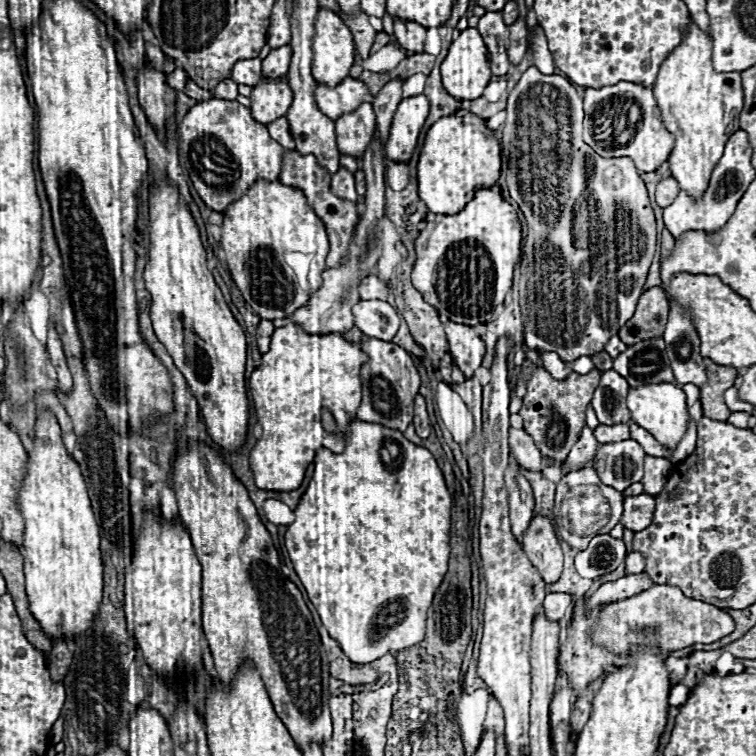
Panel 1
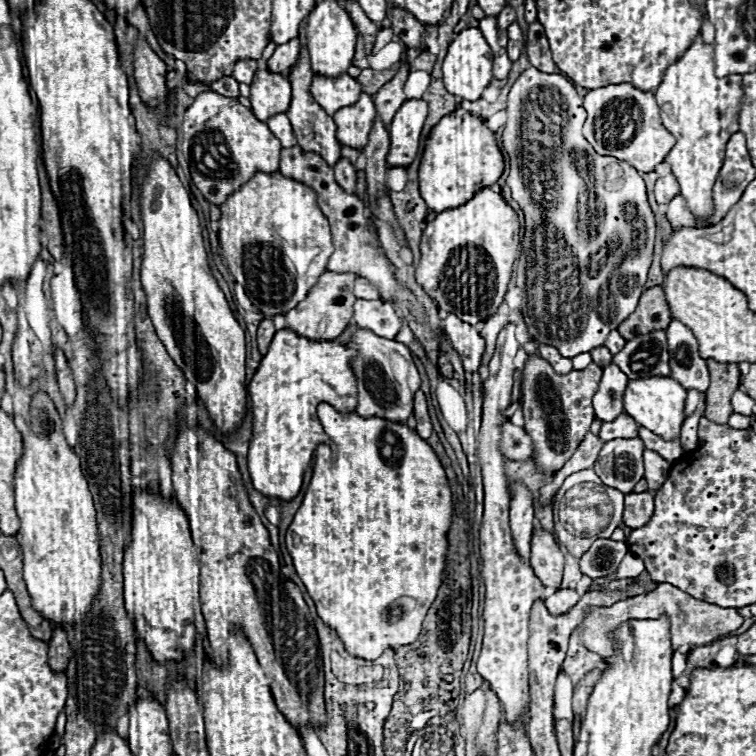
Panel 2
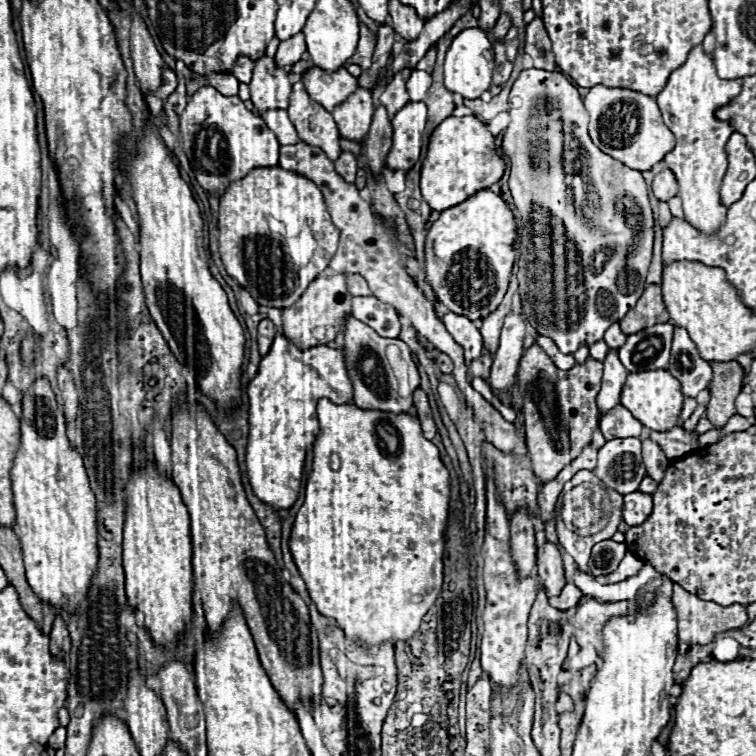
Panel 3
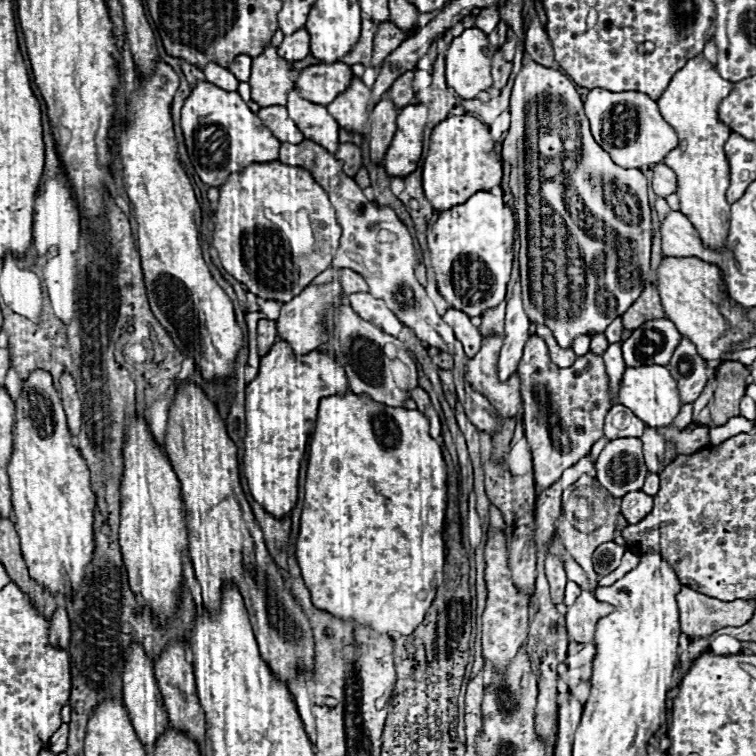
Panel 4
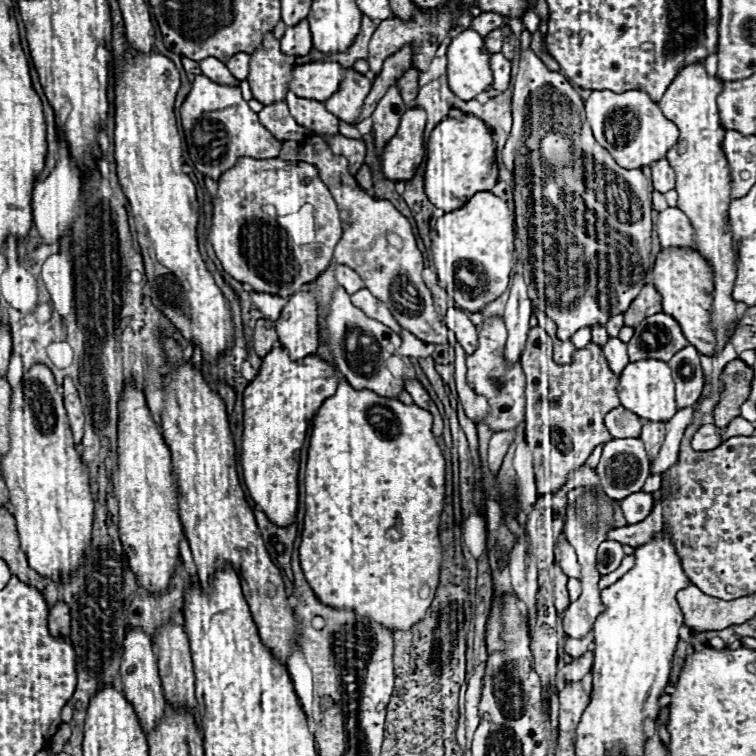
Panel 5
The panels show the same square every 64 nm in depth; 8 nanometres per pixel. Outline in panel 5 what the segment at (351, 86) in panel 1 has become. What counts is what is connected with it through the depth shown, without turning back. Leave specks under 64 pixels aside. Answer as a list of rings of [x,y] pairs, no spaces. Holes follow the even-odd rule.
[[[312,62],[292,68],[290,90],[308,100],[326,102],[344,80],[344,66],[338,62]]]

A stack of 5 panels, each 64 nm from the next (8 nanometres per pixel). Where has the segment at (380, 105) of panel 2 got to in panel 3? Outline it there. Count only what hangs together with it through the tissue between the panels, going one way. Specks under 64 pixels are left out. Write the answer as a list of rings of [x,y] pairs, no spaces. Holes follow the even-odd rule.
[[[404,68],[402,72],[398,72],[382,90],[380,94],[380,104],[386,108],[388,116],[392,118],[402,106],[406,106],[410,102],[408,92],[406,92],[406,80],[410,78],[410,68]]]

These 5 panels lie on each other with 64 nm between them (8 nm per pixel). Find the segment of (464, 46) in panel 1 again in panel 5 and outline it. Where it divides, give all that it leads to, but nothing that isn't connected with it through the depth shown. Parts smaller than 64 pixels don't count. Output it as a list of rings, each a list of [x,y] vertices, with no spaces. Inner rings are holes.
[[[464,30],[452,38],[448,46],[448,86],[462,98],[472,100],[492,84],[490,52],[486,52],[484,38],[476,30]]]

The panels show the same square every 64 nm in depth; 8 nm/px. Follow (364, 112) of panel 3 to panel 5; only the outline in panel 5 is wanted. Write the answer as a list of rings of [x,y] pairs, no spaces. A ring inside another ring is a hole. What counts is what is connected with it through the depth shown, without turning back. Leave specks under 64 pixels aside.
[[[348,68],[338,92],[332,98],[328,98],[324,104],[342,122],[358,124],[358,118],[360,118],[360,112],[364,106],[364,98],[368,96],[370,86],[372,86],[372,82],[366,76]]]

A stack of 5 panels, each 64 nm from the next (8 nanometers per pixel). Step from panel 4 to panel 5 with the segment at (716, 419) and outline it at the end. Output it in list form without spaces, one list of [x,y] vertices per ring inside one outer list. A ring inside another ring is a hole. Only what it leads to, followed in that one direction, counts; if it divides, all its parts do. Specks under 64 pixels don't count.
[[[732,360],[722,370],[724,390],[714,408],[714,424],[718,428],[726,428],[736,416],[740,416],[740,406],[748,400],[750,384],[752,384],[752,368],[742,360]]]

